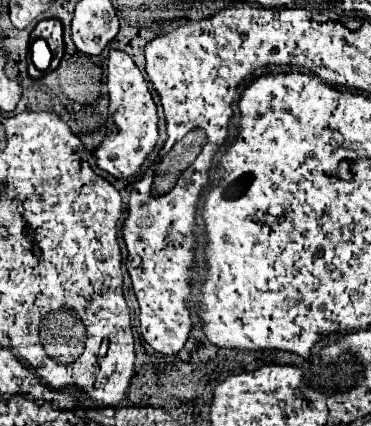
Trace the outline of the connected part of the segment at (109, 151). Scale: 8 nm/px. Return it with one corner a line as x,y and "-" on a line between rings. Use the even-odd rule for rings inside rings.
110,50
108,56
108,98
110,106
108,112
112,116
112,128
106,132
104,140
100,142
96,150
96,164
100,170
108,172
114,178
130,178
140,170
146,156
154,150
158,140
158,116
156,116
156,104
152,100
152,94
148,90
148,84
142,76
142,72
136,68
132,58
126,52

